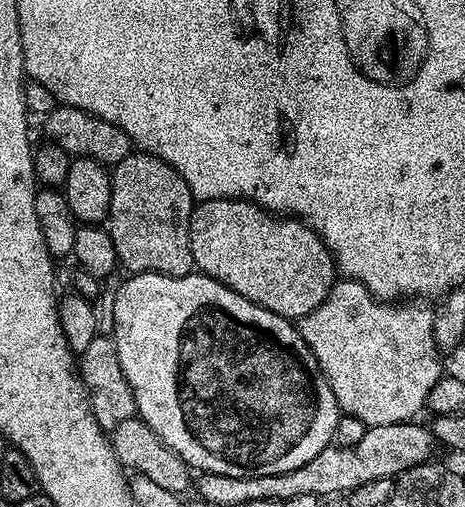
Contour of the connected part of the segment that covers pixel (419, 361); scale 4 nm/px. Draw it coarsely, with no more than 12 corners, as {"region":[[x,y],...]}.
{"region":[[338,279],[297,318],[339,410],[414,421],[444,376],[434,311]]}

